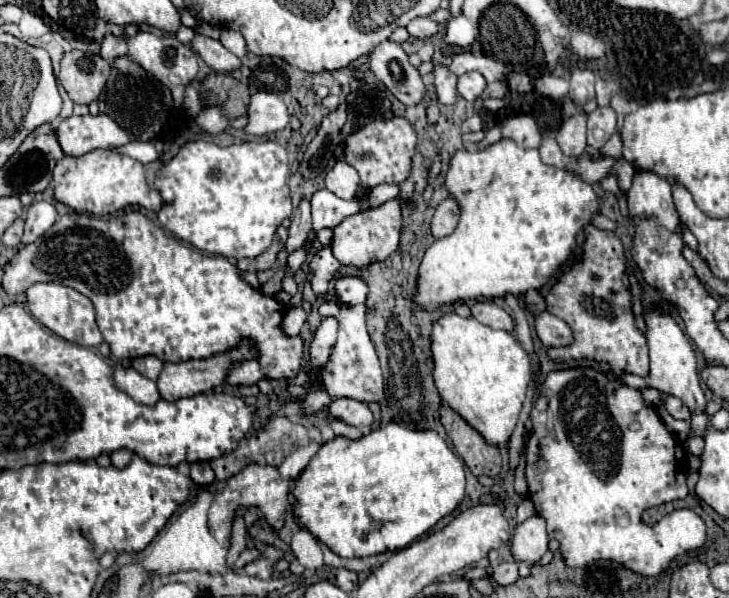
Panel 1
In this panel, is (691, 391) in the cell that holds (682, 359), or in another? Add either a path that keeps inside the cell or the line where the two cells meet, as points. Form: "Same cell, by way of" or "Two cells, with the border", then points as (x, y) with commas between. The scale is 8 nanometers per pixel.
Same cell, by way of (689, 363), (692, 390)

